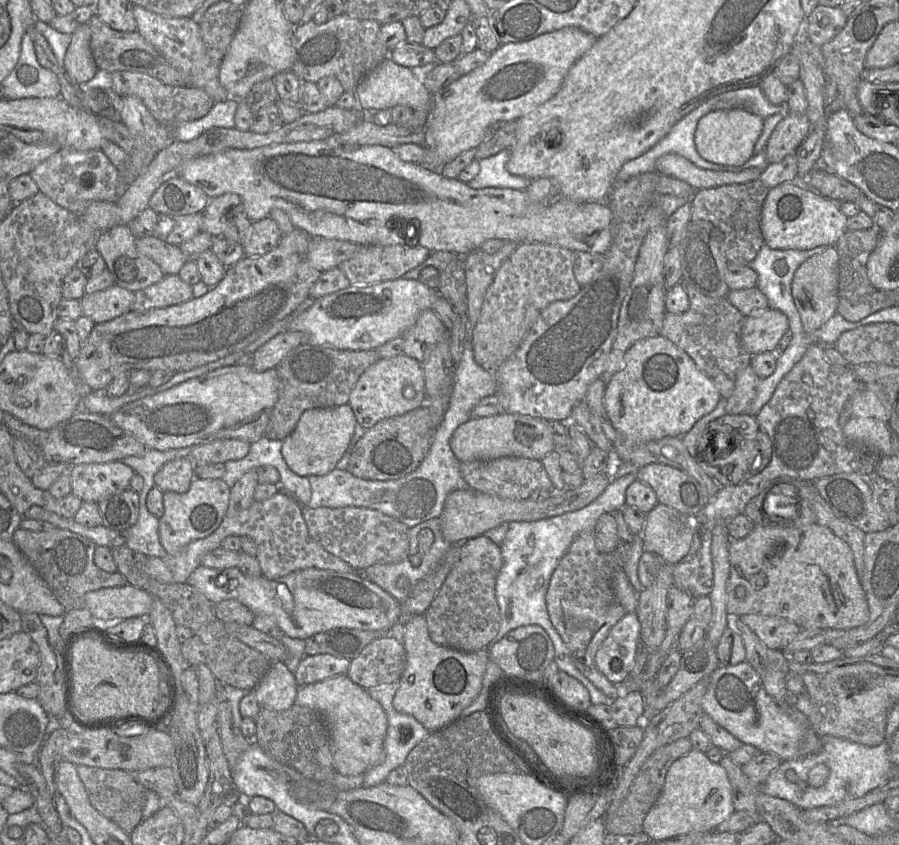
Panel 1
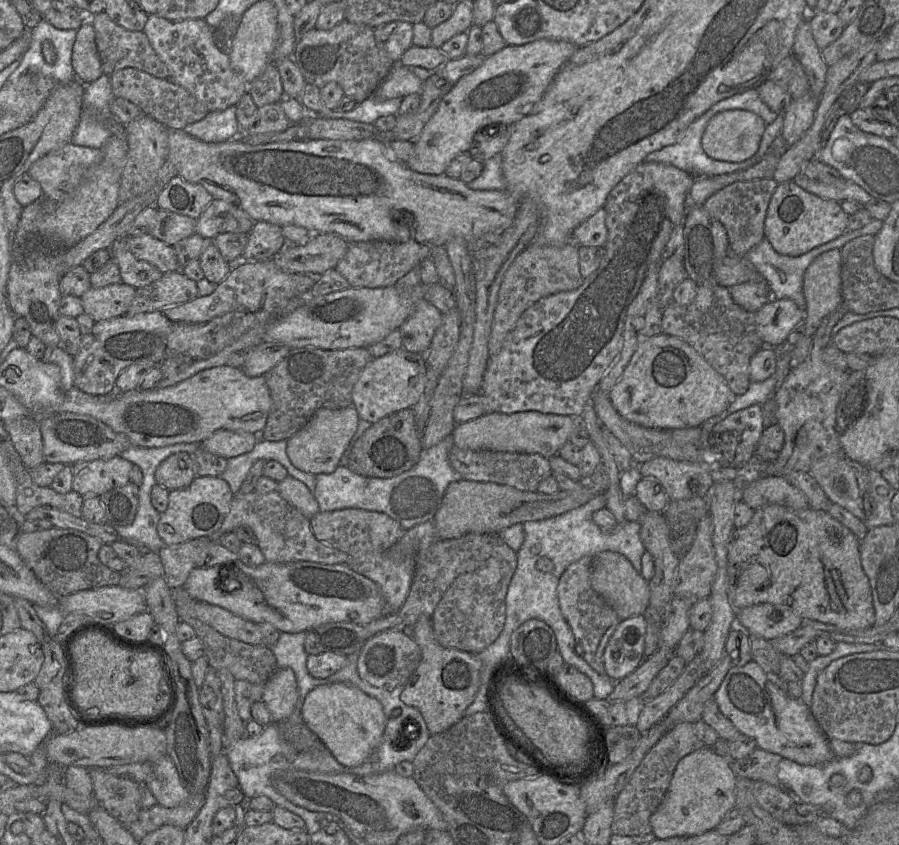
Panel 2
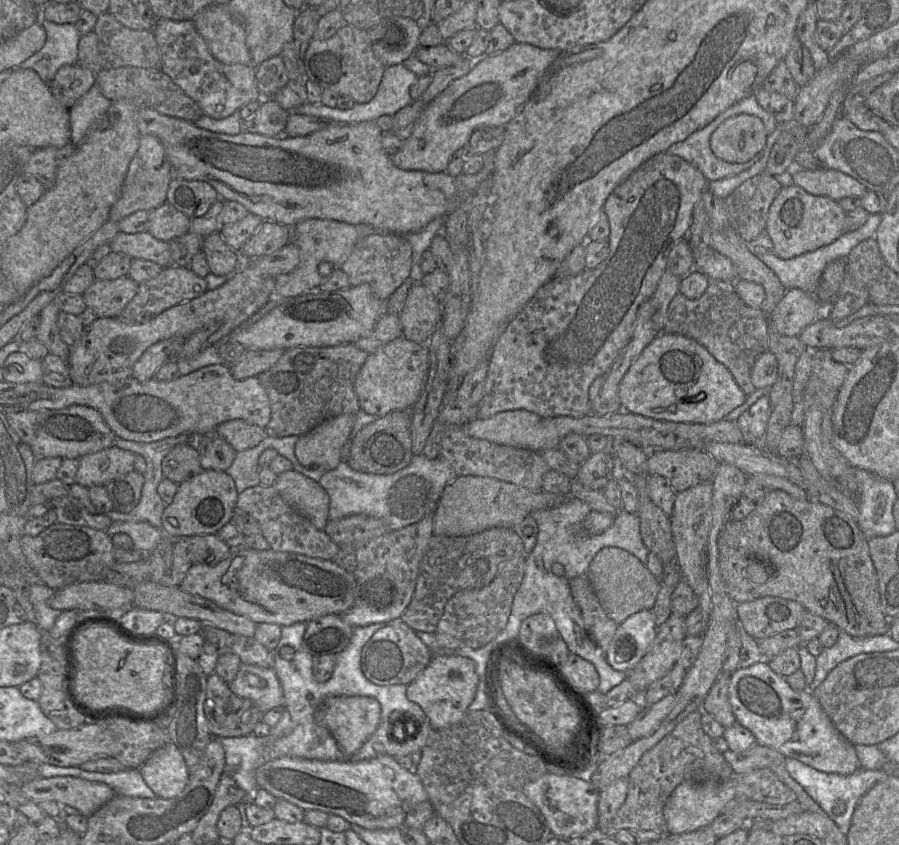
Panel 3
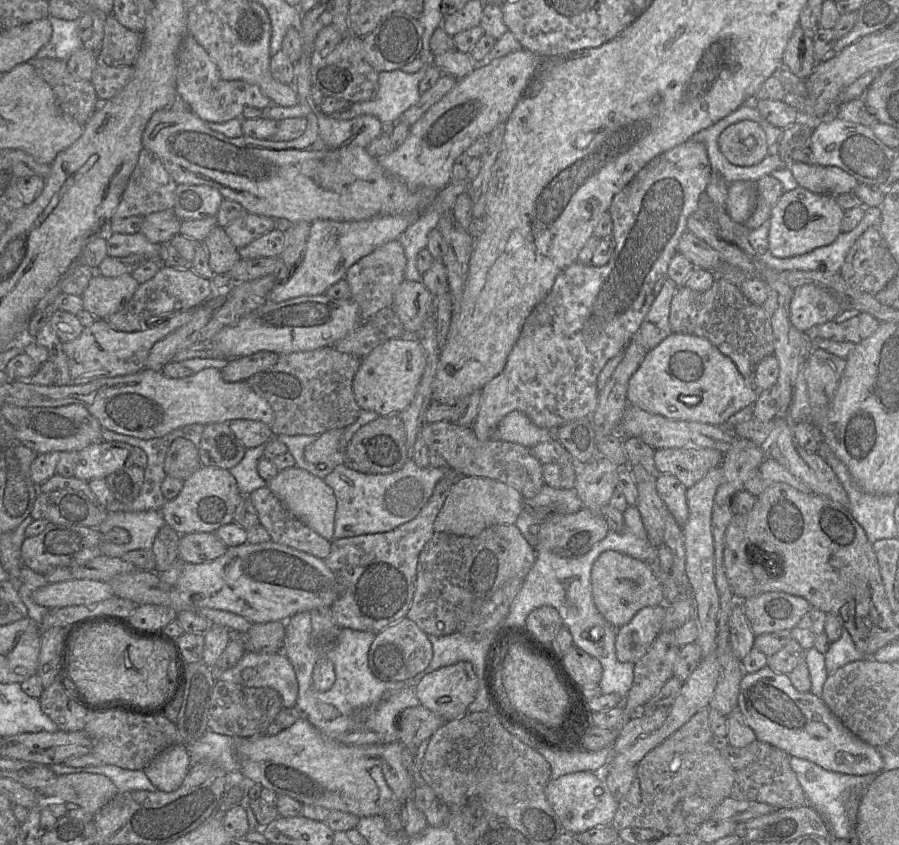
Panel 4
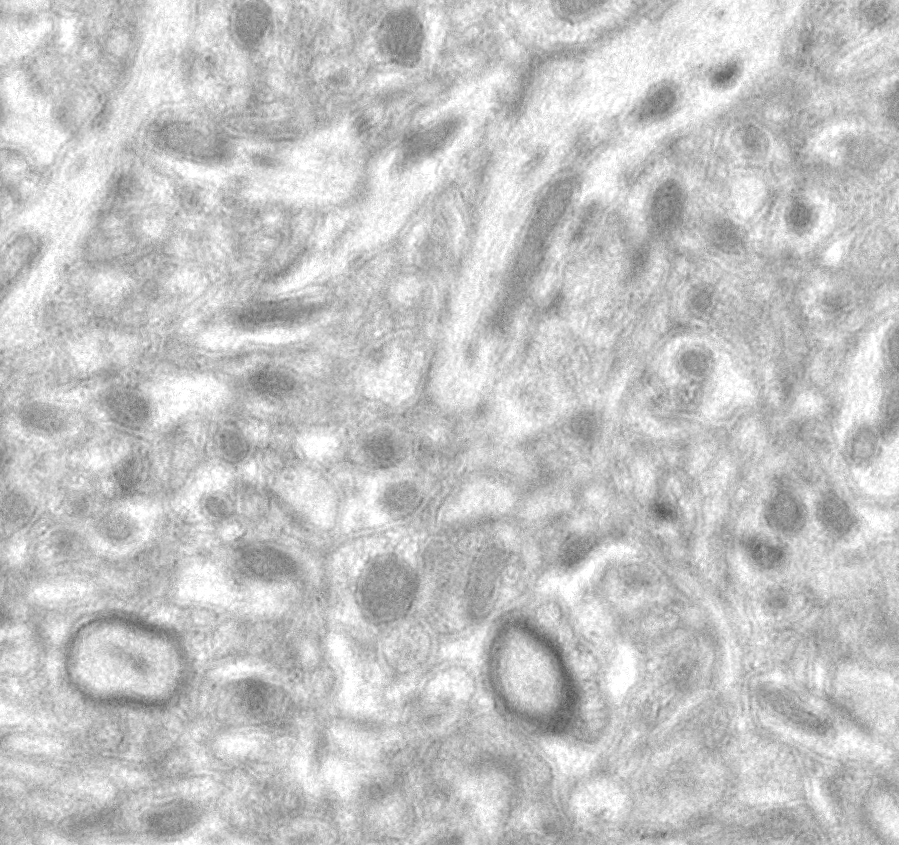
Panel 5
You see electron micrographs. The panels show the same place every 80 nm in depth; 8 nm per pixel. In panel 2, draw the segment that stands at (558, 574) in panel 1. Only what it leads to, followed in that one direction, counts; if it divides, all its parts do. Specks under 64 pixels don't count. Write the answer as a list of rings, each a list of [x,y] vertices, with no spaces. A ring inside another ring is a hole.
[[[584,556],[570,564],[563,572],[557,586],[561,613],[567,621],[576,643],[576,652],[600,675],[606,675],[603,652],[621,621],[609,604],[597,594],[590,583],[592,557]]]

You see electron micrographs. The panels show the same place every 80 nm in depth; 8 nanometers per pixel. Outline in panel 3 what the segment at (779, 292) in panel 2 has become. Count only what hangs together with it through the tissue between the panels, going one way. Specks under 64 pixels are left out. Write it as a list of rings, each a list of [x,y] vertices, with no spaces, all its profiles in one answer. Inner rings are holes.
[[[869,214],[867,221],[855,231],[844,232],[832,243],[817,248],[813,251],[804,253],[790,259],[778,257],[773,248],[773,243],[766,229],[754,240],[748,243],[749,250],[766,264],[779,278],[782,285],[788,290],[797,288],[806,293],[815,293],[815,288],[821,278],[825,267],[833,261],[845,260],[851,250],[865,239],[872,238],[881,223],[881,214]]]

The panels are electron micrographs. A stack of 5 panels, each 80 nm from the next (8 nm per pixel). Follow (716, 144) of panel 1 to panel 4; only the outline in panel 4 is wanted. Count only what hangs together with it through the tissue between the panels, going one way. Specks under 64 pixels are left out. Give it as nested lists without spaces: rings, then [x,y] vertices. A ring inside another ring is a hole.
[[[752,120],[728,126],[721,133],[718,144],[725,158],[738,166],[756,165],[769,154],[766,133]]]

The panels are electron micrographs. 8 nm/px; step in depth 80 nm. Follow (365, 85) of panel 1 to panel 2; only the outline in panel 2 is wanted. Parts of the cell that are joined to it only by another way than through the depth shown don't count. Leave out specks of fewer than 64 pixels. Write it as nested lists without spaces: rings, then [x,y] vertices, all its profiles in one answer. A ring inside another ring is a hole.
[[[395,64],[373,95],[380,100],[403,98],[412,93],[421,94],[422,88],[423,81],[410,68]]]

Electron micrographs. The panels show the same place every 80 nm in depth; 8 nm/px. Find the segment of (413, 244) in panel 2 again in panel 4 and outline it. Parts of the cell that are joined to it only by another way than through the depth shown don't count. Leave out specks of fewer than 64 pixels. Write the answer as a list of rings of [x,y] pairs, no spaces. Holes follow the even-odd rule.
[[[398,239],[378,246],[355,262],[346,272],[345,279],[351,289],[351,297],[360,308],[362,322],[369,320],[379,310],[393,305],[394,295],[405,280],[407,258]]]

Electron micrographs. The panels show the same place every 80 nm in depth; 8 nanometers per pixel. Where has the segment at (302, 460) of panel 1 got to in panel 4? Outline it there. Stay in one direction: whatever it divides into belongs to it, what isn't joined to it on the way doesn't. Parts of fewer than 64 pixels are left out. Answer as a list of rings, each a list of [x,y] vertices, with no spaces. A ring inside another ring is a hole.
[[[334,428],[320,434],[313,443],[306,446],[304,458],[311,464],[322,462],[325,467],[336,467],[344,463],[341,438],[344,436],[345,429]]]

